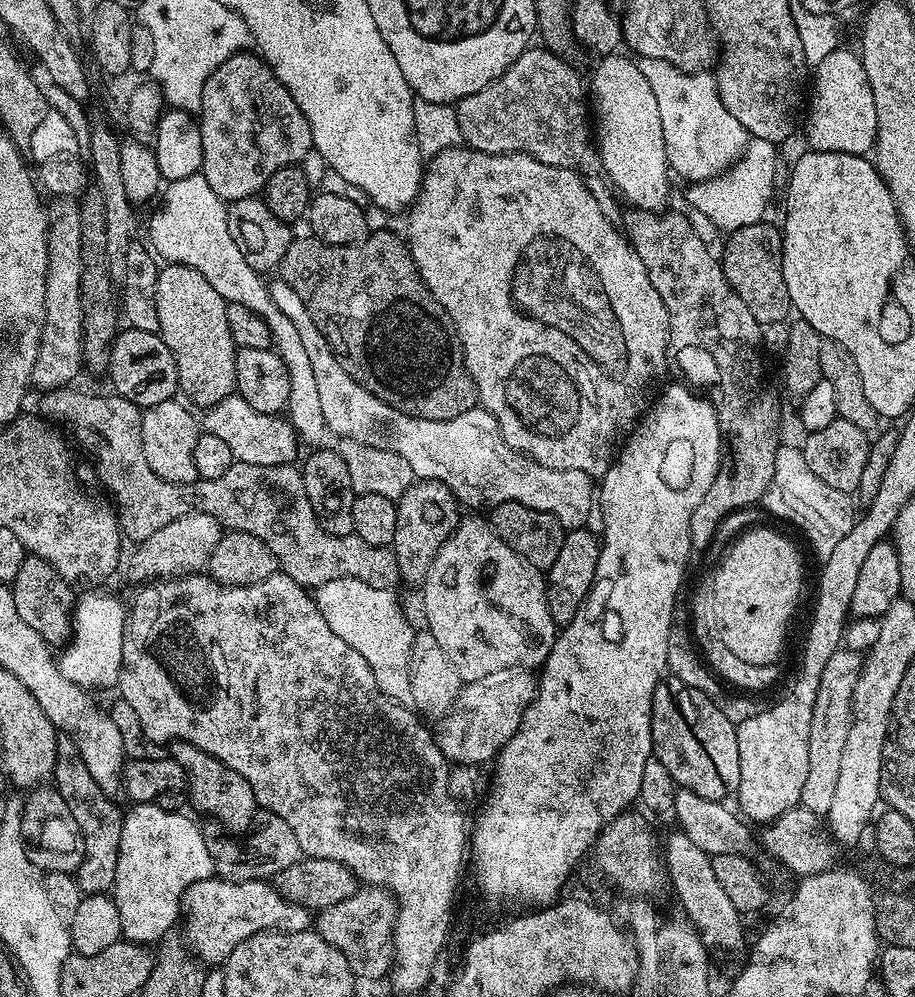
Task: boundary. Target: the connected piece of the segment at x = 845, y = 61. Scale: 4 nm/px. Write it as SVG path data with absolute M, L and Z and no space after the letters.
M839 48L826 55L822 62L815 65L814 88L810 90L806 111L806 126L802 132L806 134L807 147L815 152L854 153L865 155L874 147L877 138L877 115L874 107L874 94L871 93L869 78L862 66L859 55L852 49Z

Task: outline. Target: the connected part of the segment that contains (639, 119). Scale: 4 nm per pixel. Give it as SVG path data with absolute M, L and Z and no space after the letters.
M621 54L605 55L589 79L594 140L607 176L631 207L639 211L661 211L670 192L670 169L662 134L661 102L654 94L649 75Z

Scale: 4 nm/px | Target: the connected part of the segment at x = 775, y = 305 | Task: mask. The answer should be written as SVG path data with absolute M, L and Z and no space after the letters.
M761 222L750 226L742 226L737 232L731 233L727 237L728 241L724 244L724 256L722 252L726 282L730 282L734 294L738 294L738 298L742 298L742 302L746 302L746 310L750 310L750 314L754 314L754 318L762 326L780 324L784 319L787 321L789 319L788 312L791 313L793 311L790 294L786 290L786 278L782 278L782 246L784 245L784 237L777 225L775 228L774 225L768 223Z

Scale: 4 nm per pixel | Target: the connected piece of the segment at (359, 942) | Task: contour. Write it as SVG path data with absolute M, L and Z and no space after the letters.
M361 887L346 902L323 909L315 917L314 928L330 946L342 950L357 981L380 980L389 975L394 963L392 951L392 931L396 925L396 897L384 888Z

